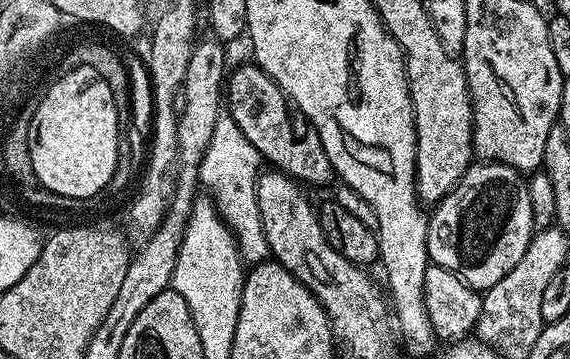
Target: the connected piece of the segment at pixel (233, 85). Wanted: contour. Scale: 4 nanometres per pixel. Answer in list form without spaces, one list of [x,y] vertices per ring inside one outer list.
[[[258,65],[250,66],[236,71],[234,68],[225,80],[226,110],[231,119],[237,121],[241,133],[249,137],[249,145],[253,145],[266,162],[268,159],[274,170],[290,175],[308,188],[323,187],[330,179],[334,180],[335,170],[323,151],[317,129]]]

